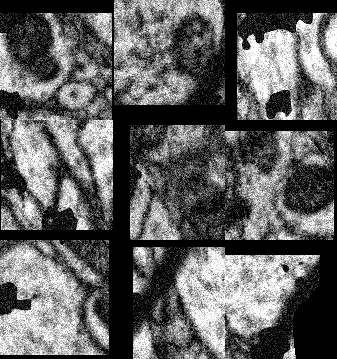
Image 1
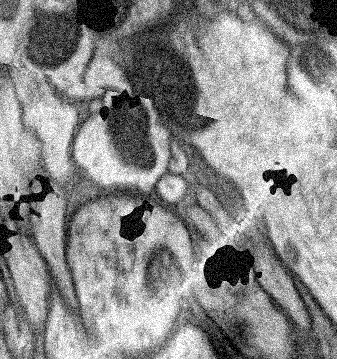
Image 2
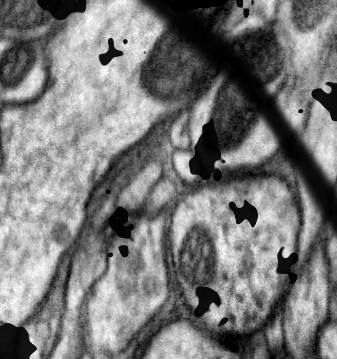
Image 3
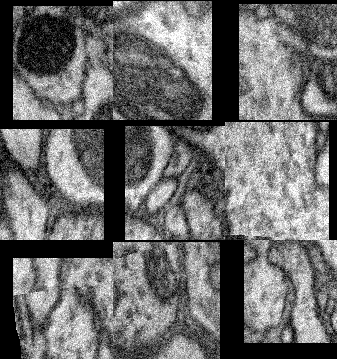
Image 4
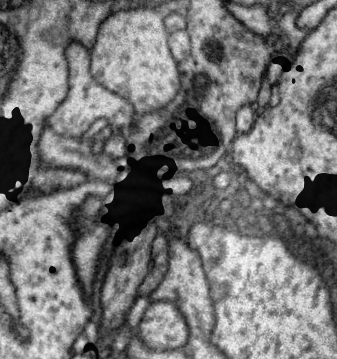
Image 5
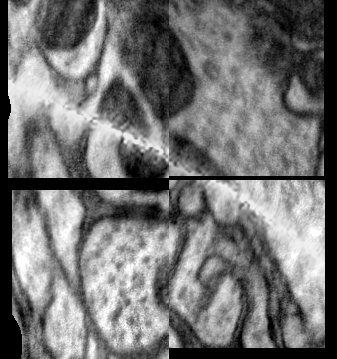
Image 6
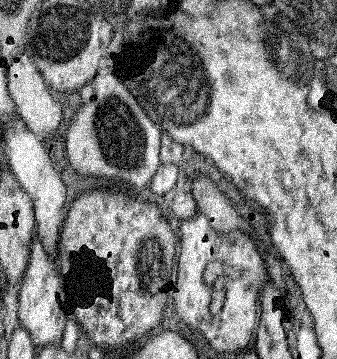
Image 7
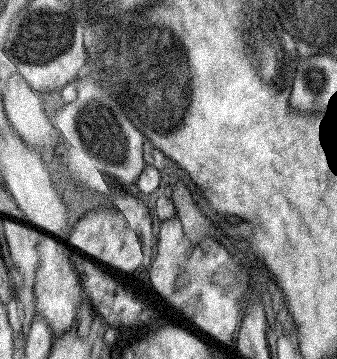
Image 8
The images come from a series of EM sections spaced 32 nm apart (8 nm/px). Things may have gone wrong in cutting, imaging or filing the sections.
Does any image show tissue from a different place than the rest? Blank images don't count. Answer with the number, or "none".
5

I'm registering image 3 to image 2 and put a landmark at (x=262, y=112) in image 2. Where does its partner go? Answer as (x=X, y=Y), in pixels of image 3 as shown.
(x=70, y=102)

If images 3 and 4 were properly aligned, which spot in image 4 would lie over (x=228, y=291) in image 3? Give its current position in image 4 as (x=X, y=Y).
(x=139, y=307)

